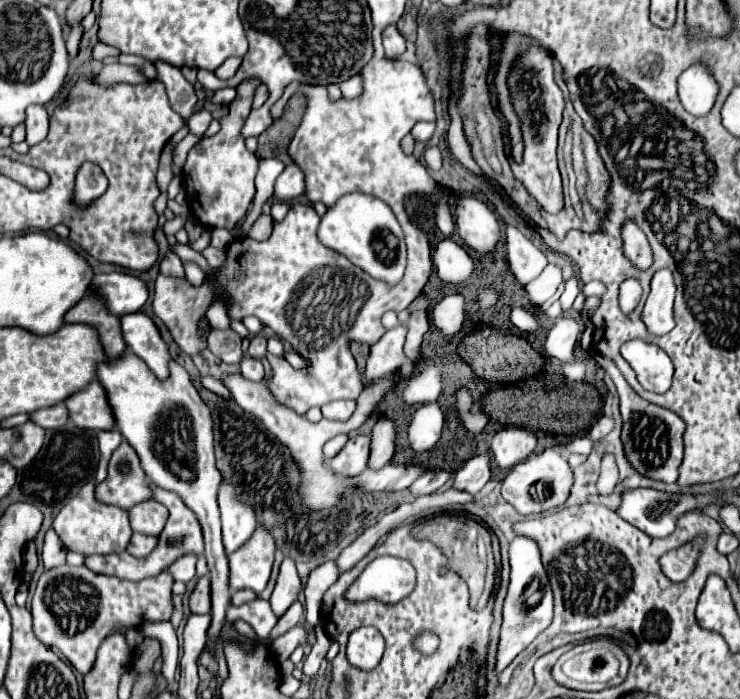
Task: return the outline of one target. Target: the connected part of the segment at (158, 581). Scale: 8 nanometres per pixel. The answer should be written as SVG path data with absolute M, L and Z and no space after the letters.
M57 566L51 570L45 570L39 578L35 596L33 596L33 630L37 638L47 644L49 648L57 648L81 674L87 674L93 670L97 648L101 646L101 640L109 638L111 634L125 634L129 628L137 628L139 624L147 622L165 622L171 618L173 612L173 576L169 576L167 570L159 572L157 576L129 582L121 580L117 576L105 576L89 570L87 566Z

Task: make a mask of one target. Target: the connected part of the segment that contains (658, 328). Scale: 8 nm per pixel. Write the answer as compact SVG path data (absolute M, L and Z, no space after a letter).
M659 270L650 284L650 293L641 313L648 331L663 336L675 326L673 322L675 284L669 270Z

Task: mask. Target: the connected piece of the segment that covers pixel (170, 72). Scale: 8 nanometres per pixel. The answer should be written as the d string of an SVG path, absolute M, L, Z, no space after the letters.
M155 60L155 70L157 70L157 78L159 82L165 84L165 90L167 90L167 96L169 96L169 102L171 102L171 108L183 116L183 118L189 118L193 114L193 106L197 102L197 96L195 96L195 90L193 90L193 84L189 84L181 70L177 66L171 66L171 64L165 64L163 60Z

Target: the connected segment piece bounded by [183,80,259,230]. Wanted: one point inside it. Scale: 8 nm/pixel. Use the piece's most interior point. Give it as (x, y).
(219, 174)

